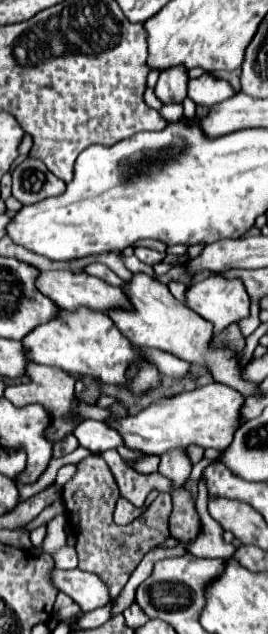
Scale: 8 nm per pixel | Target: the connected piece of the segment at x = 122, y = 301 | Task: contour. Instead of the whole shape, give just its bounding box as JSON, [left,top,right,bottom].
[36,271,130,311]

